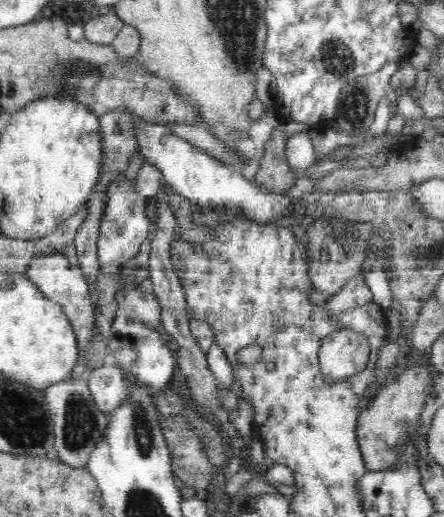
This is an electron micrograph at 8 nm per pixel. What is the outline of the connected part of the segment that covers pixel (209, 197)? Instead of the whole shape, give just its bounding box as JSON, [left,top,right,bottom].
[136,120,299,224]

